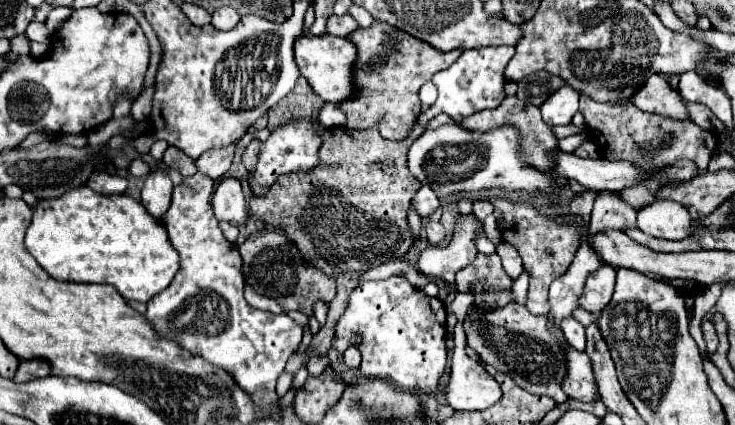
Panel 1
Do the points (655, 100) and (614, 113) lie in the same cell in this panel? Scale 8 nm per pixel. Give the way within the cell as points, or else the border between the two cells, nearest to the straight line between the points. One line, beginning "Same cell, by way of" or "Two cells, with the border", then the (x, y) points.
Two cells, with the border (629, 101), (632, 104), (635, 104), (640, 110), (643, 110), (644, 112), (661, 114), (665, 117), (675, 118), (677, 121), (684, 121), (689, 119)

